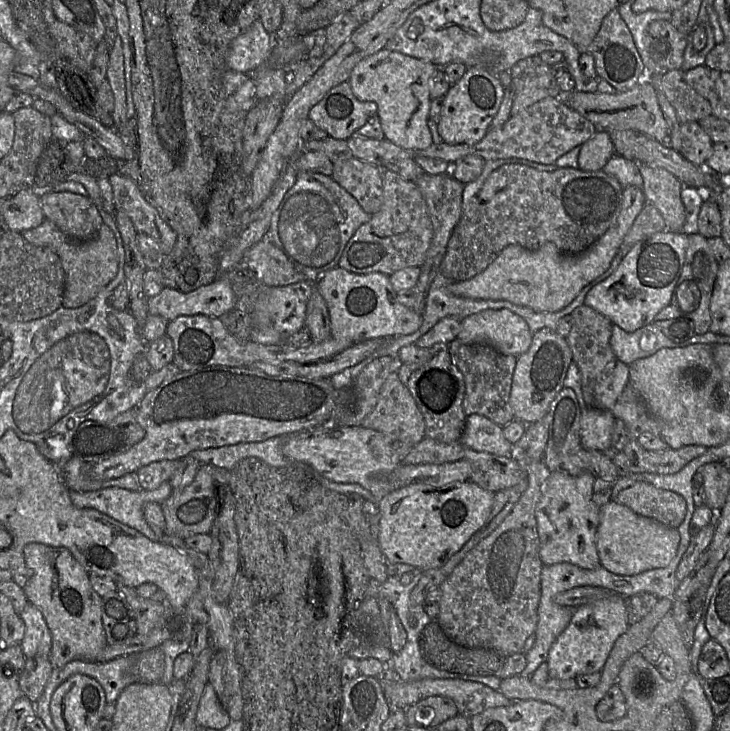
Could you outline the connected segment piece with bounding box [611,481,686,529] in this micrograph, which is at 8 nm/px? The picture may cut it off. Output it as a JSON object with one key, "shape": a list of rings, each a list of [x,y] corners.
{"shape":[[[645,481],[636,482],[622,490],[611,501],[629,507],[636,514],[676,529],[686,513],[685,501],[679,494],[656,488]]]}

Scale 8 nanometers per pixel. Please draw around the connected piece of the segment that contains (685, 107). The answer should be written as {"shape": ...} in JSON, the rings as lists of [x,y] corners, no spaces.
{"shape":[[[665,71],[660,83],[661,91],[675,109],[680,124],[698,122],[711,115],[709,102],[683,80],[683,71]]]}

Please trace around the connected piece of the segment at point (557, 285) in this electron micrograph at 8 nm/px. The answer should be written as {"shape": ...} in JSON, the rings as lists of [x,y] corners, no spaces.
{"shape":[[[627,186],[622,190],[621,211],[615,223],[589,248],[578,254],[565,254],[552,242],[537,250],[528,250],[518,244],[505,247],[496,259],[478,275],[459,282],[452,282],[448,290],[455,296],[481,300],[505,300],[535,312],[558,312],[568,306],[590,282],[606,272],[619,251],[620,245],[646,202],[641,188]]]}

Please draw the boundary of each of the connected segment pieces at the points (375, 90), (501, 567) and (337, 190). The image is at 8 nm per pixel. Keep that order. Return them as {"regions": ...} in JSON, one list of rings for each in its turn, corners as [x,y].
{"regions":[[[[383,48],[361,60],[353,69],[348,83],[355,97],[377,105],[384,139],[408,152],[424,150],[433,144],[428,127],[430,111],[430,82],[438,69],[436,65]]],[[[543,461],[528,467],[527,489],[511,512],[440,584],[437,623],[455,644],[492,649],[511,656],[521,653],[526,642],[532,641],[538,622],[543,568],[535,510],[542,496],[546,473]]],[[[302,171],[273,214],[267,239],[315,283],[327,271],[340,267],[339,260],[347,243],[370,218],[371,215],[332,176]]]]}

